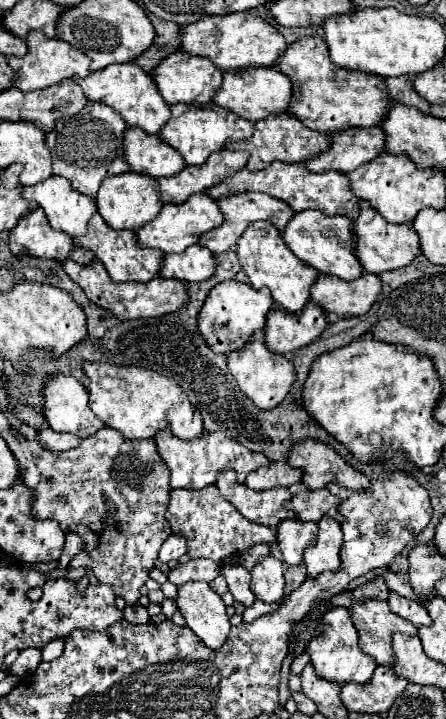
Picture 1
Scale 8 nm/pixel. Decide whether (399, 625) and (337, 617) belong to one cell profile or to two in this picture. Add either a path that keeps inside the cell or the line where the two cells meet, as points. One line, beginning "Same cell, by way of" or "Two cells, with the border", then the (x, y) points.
Two cells, with the border (348, 609), (352, 622), (355, 624), (359, 636), (358, 644), (360, 645), (360, 648), (366, 654), (373, 656), (376, 659), (377, 665)

